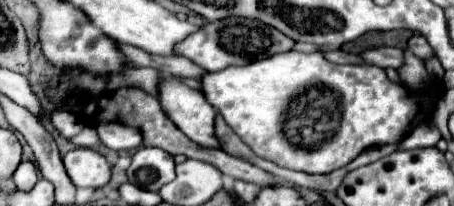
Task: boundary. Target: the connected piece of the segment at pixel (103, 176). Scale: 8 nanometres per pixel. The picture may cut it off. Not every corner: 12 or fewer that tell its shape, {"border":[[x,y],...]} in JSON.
{"border":[[91,148],[63,156],[77,188],[101,188],[111,166]]}

